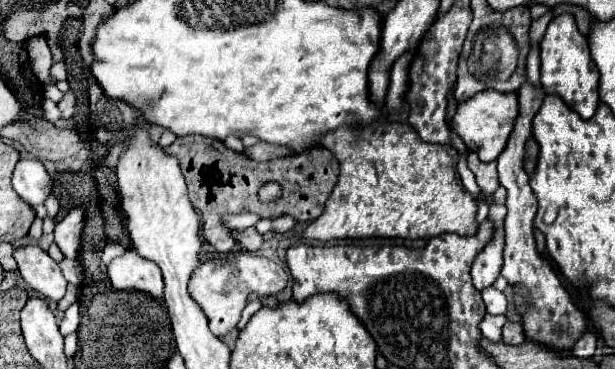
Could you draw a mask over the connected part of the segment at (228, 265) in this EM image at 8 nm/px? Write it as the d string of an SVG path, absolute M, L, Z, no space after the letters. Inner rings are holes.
M227 252L223 254L223 258L209 258L195 268L189 280L189 294L209 318L211 332L221 338L239 324L249 294L259 294L261 288L273 288L273 294L279 294L287 286L287 280L287 272L275 260L247 252Z

